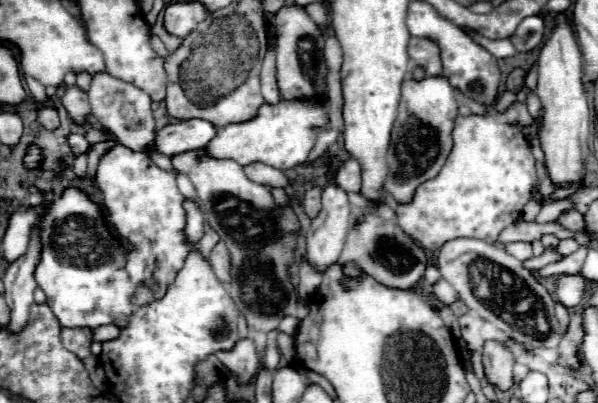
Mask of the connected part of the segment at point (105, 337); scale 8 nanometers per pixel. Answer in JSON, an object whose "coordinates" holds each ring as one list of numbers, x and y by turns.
{"coordinates":[[106,325,106,327,100,327,94,331,94,341,110,341,110,339,116,339,118,335,120,335,118,327]]}

